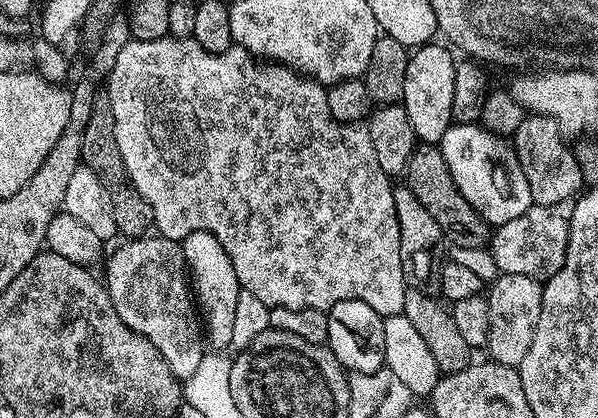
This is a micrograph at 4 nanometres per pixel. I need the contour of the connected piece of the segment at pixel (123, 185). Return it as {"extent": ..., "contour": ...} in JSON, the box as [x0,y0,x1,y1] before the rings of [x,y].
{"extent":[81,105,154,240],"contour":[[[97,105],[92,109],[92,115],[84,128],[84,139],[81,162],[108,189],[108,197],[112,201],[112,217],[116,217],[118,235],[127,240],[140,239],[147,234],[146,230],[154,227],[152,217],[152,205],[140,197],[140,193],[130,183],[128,169],[124,169],[124,157],[120,157],[120,149],[116,145],[116,121],[112,117],[112,109],[109,105]]]}

